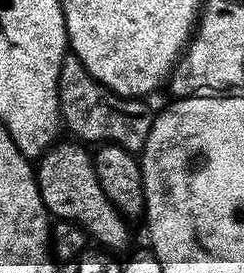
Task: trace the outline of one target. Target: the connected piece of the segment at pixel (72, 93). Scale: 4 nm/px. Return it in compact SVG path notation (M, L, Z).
M65 57L60 69L60 116L63 125L77 134L73 134L77 139L85 143L115 144L133 152L143 151L154 117L154 110L148 104L138 98L123 98L121 94L115 94L90 76L82 60Z

